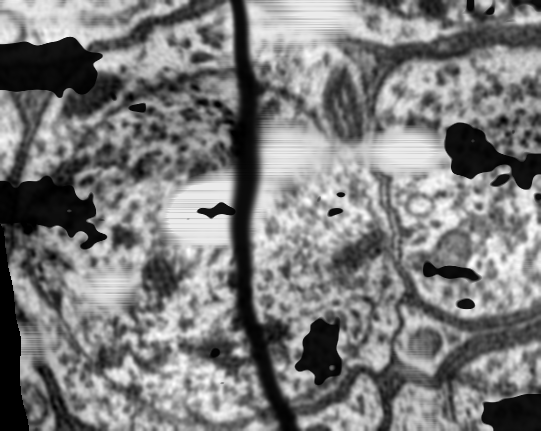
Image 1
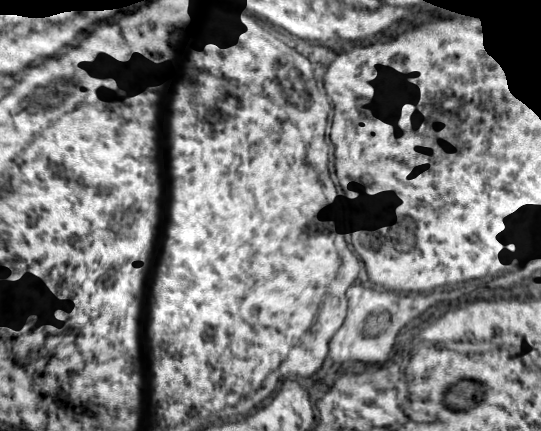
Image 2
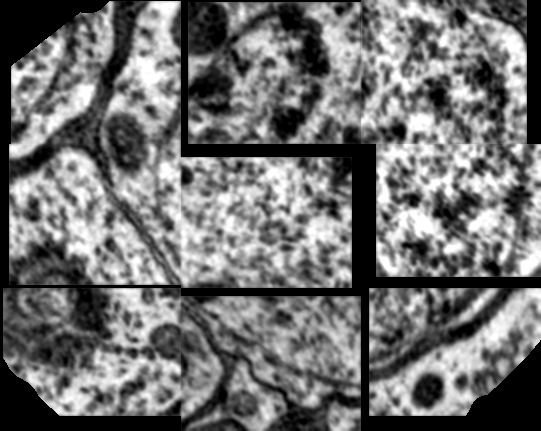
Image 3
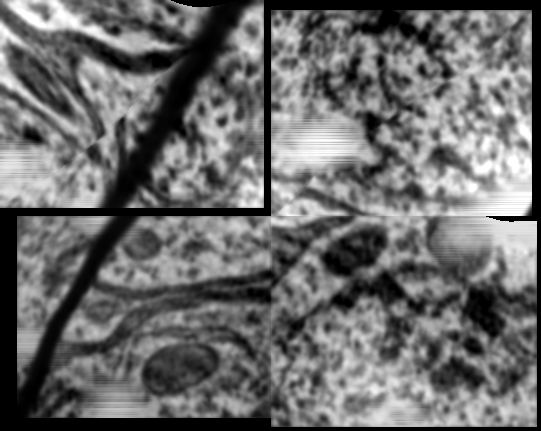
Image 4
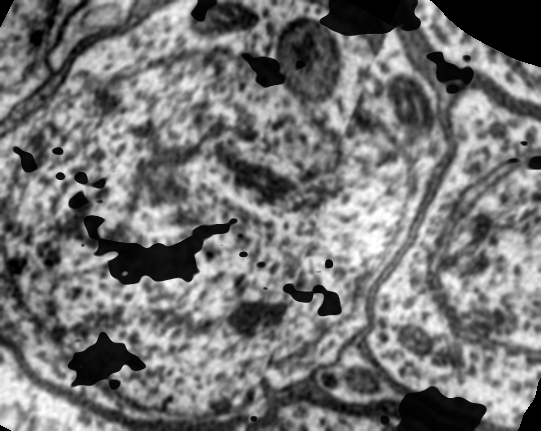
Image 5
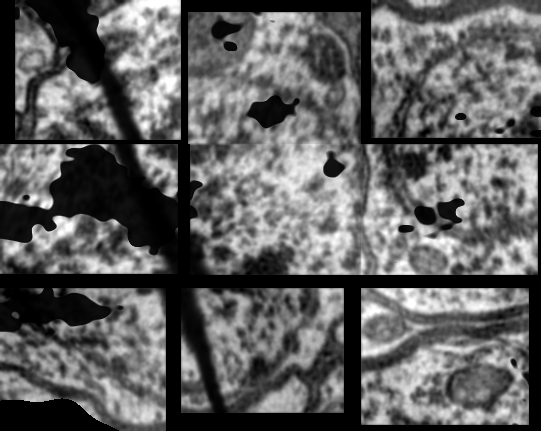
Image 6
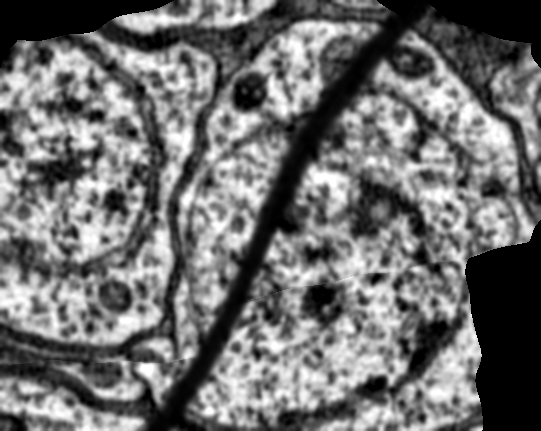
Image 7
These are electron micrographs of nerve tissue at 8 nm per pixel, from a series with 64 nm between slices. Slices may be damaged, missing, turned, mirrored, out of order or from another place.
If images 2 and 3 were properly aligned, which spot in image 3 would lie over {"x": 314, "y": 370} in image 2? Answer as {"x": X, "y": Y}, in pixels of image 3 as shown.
{"x": 304, "y": 409}

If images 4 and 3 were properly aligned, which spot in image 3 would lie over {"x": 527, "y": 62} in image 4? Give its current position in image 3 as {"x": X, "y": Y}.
{"x": 303, "y": 281}

